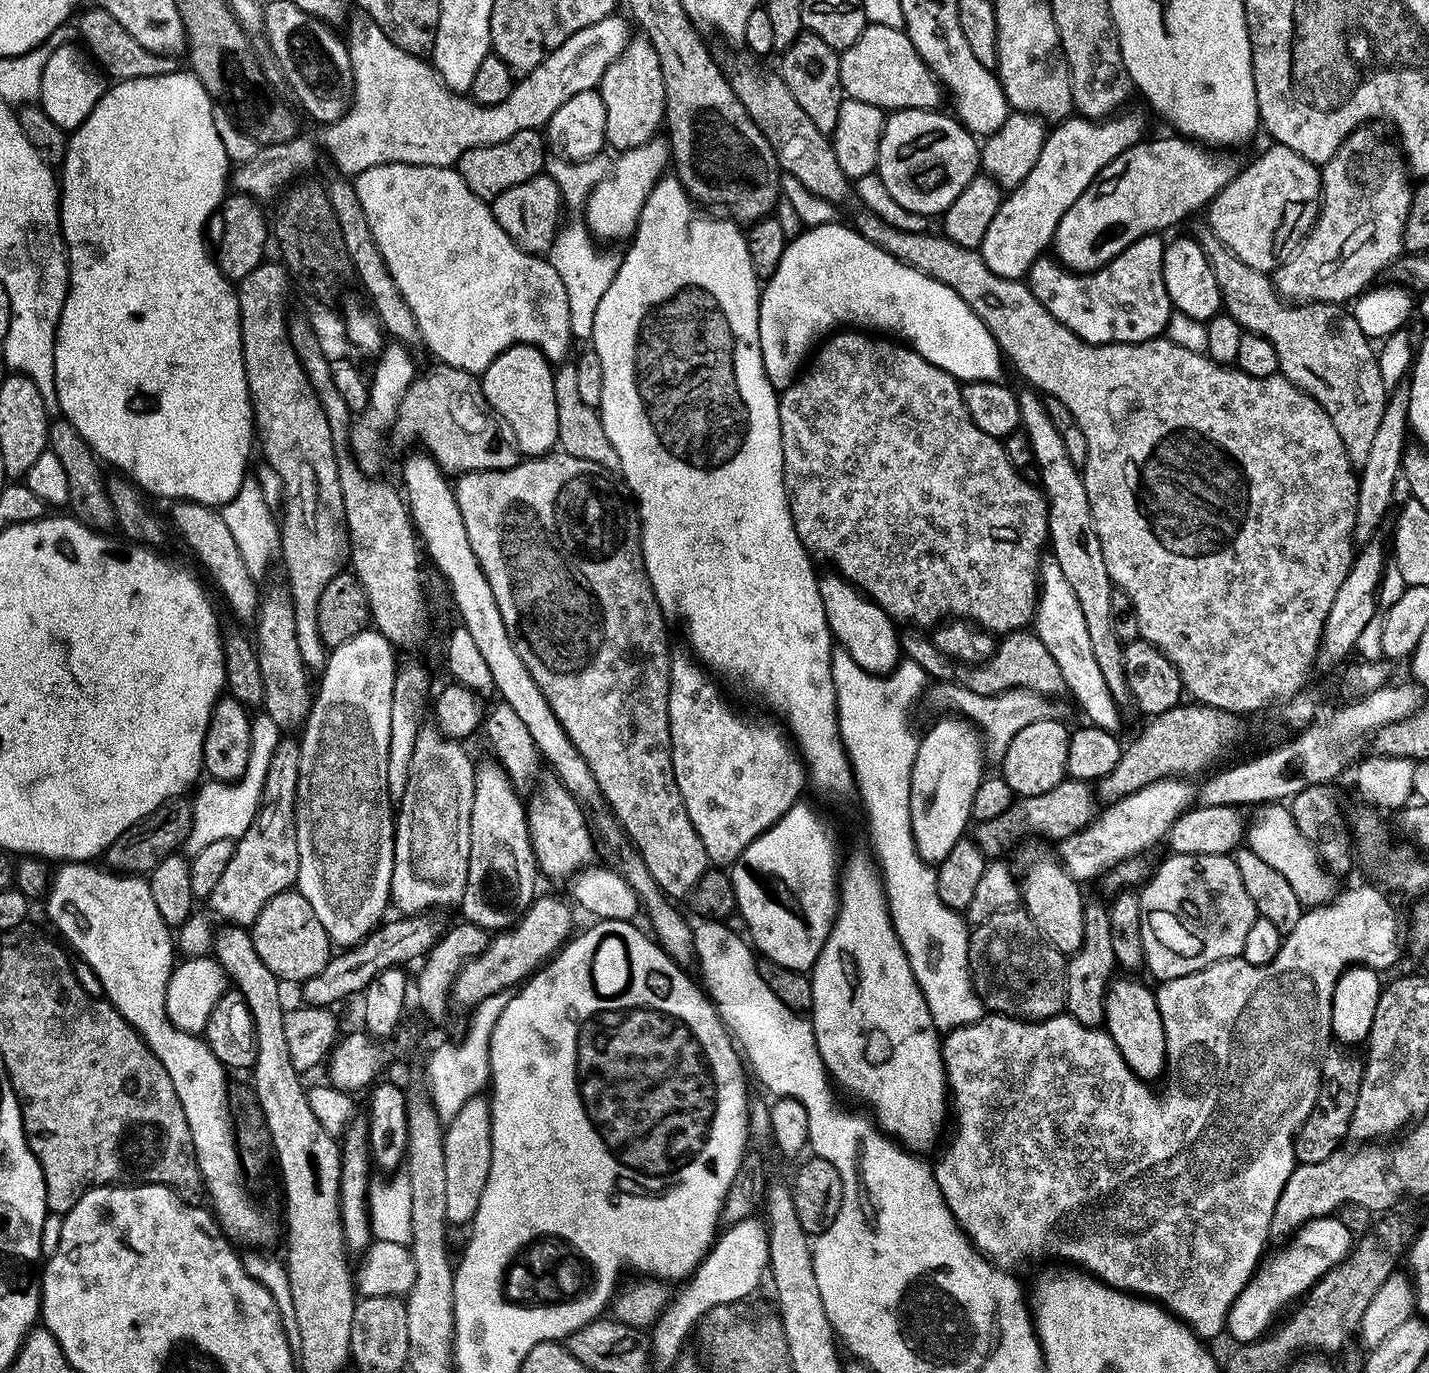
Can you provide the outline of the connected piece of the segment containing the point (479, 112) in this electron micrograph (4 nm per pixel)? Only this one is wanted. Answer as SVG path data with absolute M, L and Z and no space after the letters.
M620 14L602 18L602 22L594 22L594 26L578 30L578 34L570 34L570 38L566 38L566 42L562 42L562 46L551 52L537 68L523 73L513 83L504 101L496 105L482 105L467 95L457 94L447 88L431 63L394 46L394 42L382 34L373 20L360 19L347 25L346 43L353 72L351 104L342 116L323 129L324 148L329 158L336 163L340 171L337 173L348 178L355 178L361 172L383 164L451 168L462 154L466 154L466 150L506 142L506 138L514 138L518 130L543 129L562 102L570 102L574 94L593 91L599 85L602 74L606 74L610 62L617 60L630 43L627 19L624 21Z

